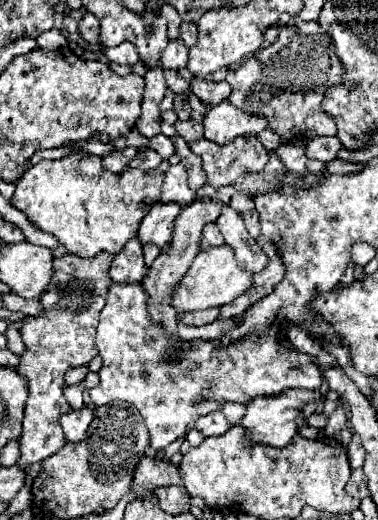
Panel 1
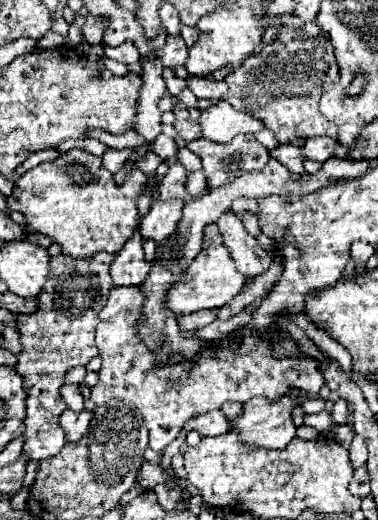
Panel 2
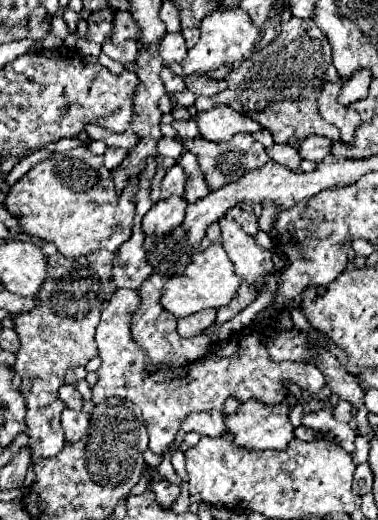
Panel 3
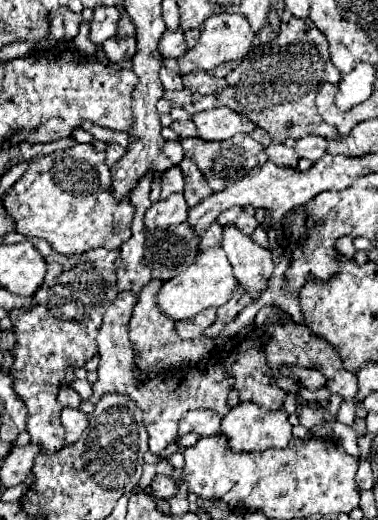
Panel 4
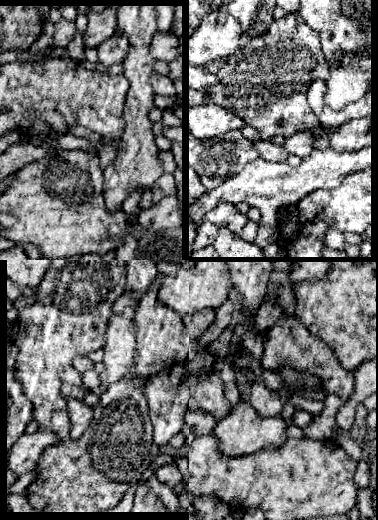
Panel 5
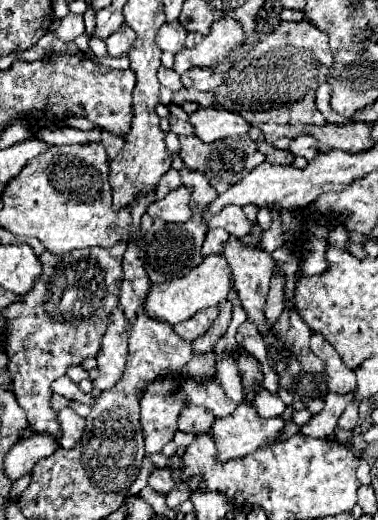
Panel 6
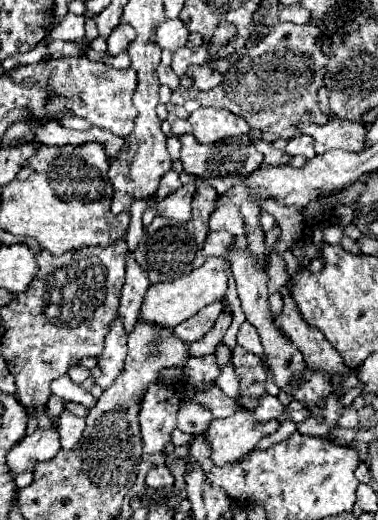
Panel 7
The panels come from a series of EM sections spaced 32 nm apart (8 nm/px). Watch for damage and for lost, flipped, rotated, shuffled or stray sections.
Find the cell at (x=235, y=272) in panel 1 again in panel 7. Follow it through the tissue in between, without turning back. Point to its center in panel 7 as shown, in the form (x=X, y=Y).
(x=167, y=304)

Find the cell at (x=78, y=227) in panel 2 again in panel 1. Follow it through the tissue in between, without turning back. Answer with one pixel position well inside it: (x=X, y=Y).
(x=91, y=211)

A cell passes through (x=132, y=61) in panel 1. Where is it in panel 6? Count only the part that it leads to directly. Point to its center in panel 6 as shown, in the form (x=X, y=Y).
(x=121, y=44)

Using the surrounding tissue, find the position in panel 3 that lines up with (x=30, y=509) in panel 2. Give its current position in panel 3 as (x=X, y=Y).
(x=30, y=509)

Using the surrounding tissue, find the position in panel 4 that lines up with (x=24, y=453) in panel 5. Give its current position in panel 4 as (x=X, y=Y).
(x=17, y=462)

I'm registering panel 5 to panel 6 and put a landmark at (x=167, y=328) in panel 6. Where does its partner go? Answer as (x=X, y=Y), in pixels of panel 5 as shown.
(x=174, y=319)

